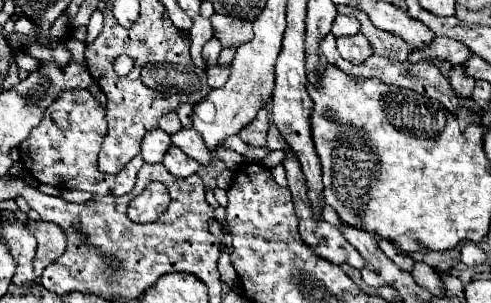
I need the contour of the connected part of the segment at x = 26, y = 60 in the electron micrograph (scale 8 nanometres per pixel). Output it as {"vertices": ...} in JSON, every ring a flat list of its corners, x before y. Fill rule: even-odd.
{"vertices":[[20,53,16,56,16,63,19,68,24,69,28,72,37,71,40,67,39,61,26,53]]}

